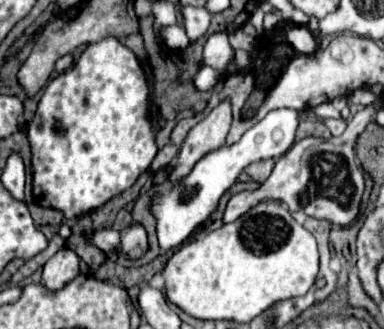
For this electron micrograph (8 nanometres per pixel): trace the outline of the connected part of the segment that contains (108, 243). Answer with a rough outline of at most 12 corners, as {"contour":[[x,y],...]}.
{"contour":[[116,229],[96,231],[92,243],[104,253],[118,249],[120,235]]}

